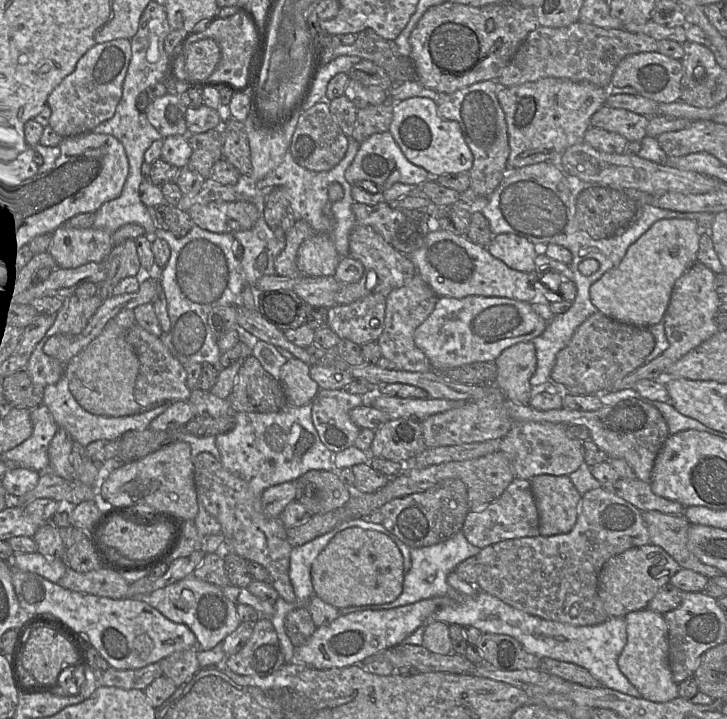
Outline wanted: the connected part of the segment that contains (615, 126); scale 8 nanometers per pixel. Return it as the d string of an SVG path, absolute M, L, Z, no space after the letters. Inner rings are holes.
M603 105L592 115L590 126L617 133L629 142L641 142L646 136L649 118L629 110Z

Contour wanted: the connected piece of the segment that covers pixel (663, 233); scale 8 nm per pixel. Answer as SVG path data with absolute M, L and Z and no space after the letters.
M661 219L629 246L619 265L590 287L591 303L605 316L621 323L650 327L662 321L673 286L697 261L703 231L690 219Z

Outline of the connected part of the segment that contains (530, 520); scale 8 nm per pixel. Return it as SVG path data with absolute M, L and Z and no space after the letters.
M515 477L495 501L479 510L469 511L461 532L470 544L480 549L503 540L540 535L539 513L530 481Z

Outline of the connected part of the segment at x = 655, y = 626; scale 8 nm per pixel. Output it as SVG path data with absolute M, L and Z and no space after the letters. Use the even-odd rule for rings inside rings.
M644 608L629 612L624 619L627 642L617 659L619 670L646 700L668 702L679 697L668 661L668 627L663 614Z

